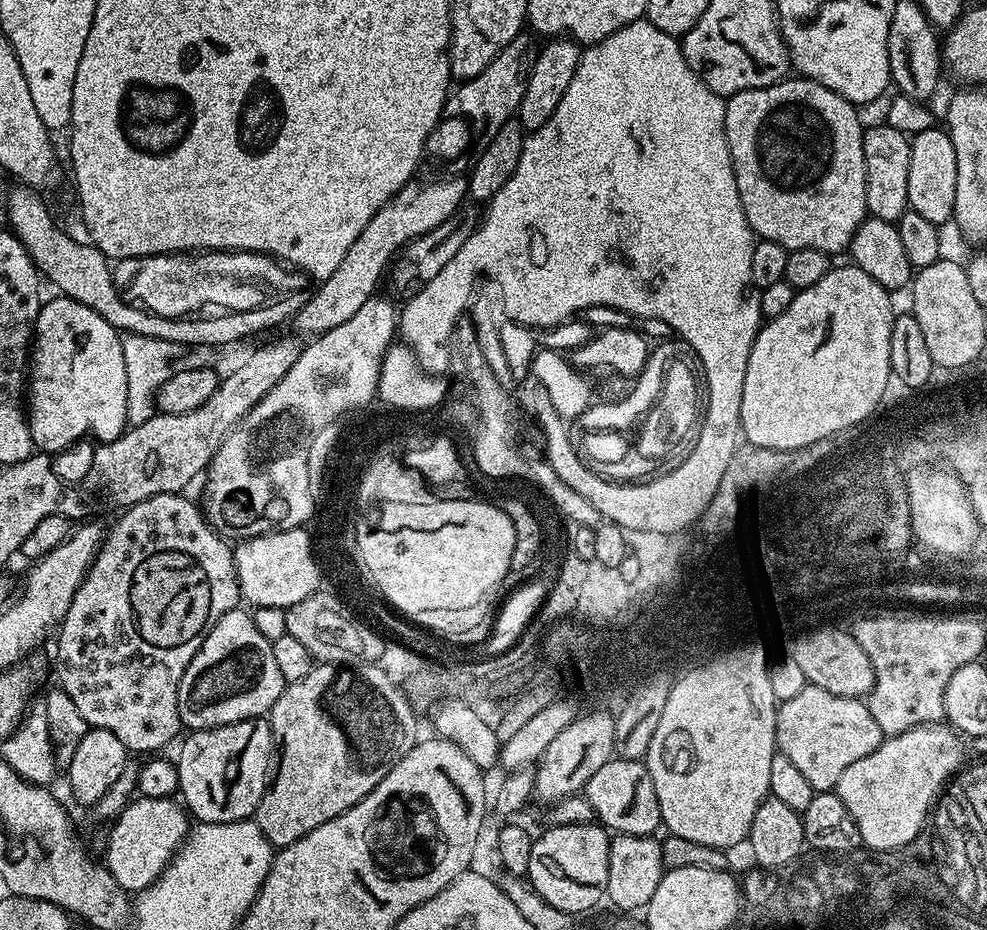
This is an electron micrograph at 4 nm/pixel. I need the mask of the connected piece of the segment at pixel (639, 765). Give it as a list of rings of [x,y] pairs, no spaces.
[[[607,760],[602,770],[596,771],[594,778],[590,778],[582,794],[590,802],[593,817],[613,833],[622,836],[652,836],[655,828],[661,827],[654,782],[650,782],[647,764],[639,760]]]

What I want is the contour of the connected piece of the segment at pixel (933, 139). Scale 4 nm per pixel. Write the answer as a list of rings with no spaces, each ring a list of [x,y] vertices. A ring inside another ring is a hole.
[[[937,126],[915,133],[910,140],[910,179],[906,182],[909,209],[937,226],[944,226],[952,220],[957,187],[958,158],[954,158],[954,142],[947,131]]]

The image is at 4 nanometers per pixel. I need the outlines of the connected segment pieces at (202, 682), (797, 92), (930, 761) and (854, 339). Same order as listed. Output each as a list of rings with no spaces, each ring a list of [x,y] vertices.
[[[246,611],[227,612],[206,642],[194,654],[178,686],[178,714],[185,729],[217,728],[243,720],[254,720],[271,713],[274,702],[283,694],[286,682],[278,671],[272,641],[258,634],[251,615]]]
[[[785,78],[778,84],[771,84],[765,88],[754,90],[742,90],[738,94],[727,97],[724,105],[726,122],[726,142],[730,150],[730,158],[734,166],[734,178],[738,182],[738,194],[742,198],[742,210],[746,214],[748,224],[753,233],[759,239],[778,242],[778,246],[787,248],[809,248],[810,250],[822,250],[829,254],[837,254],[851,245],[858,226],[868,216],[866,206],[866,158],[864,157],[865,125],[860,125],[860,116],[857,105],[852,104],[846,98],[842,98],[834,90],[822,86],[818,82],[807,78]]]
[[[947,723],[918,724],[901,736],[887,737],[878,750],[858,758],[854,766],[846,766],[834,791],[846,802],[865,849],[881,854],[912,844],[925,828],[934,801],[961,767],[964,748],[959,739]]]
[[[833,267],[832,271],[826,274],[826,278],[822,278],[822,282],[818,282],[812,288],[799,289],[794,302],[790,302],[790,307],[782,314],[778,314],[778,318],[768,320],[756,336],[754,346],[750,350],[750,358],[746,362],[746,382],[742,382],[740,426],[743,439],[749,445],[773,448],[774,450],[794,451],[795,448],[810,446],[819,440],[835,437],[837,433],[846,430],[848,427],[863,425],[867,417],[878,406],[888,380],[893,377],[892,367],[890,366],[890,330],[892,329],[894,311],[892,312],[892,300],[888,297],[891,295],[889,289],[882,287],[878,282],[874,282],[874,278],[870,278],[870,274],[866,274],[861,268],[847,267]]]

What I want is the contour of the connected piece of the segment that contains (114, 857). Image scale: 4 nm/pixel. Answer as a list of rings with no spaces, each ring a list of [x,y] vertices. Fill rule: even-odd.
[[[172,798],[133,799],[128,807],[115,817],[108,836],[108,873],[116,879],[129,894],[143,892],[149,888],[168,867],[180,845],[190,831],[189,817],[185,809]],[[185,816],[185,817],[184,817]],[[116,824],[116,825],[115,825]]]

